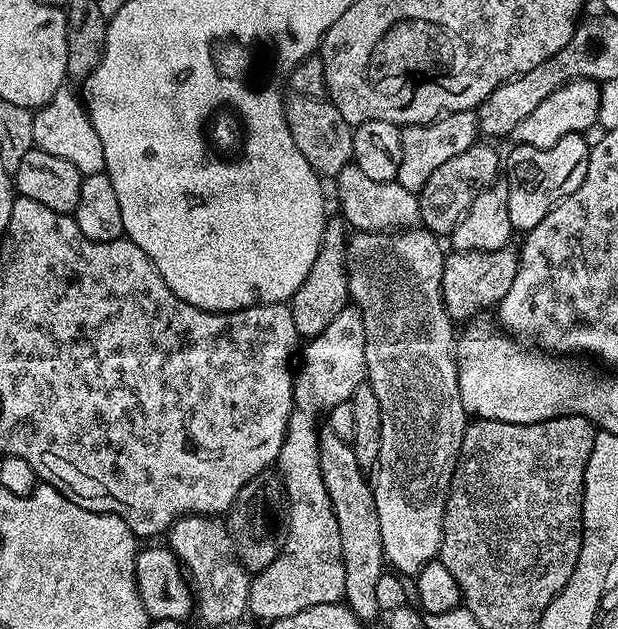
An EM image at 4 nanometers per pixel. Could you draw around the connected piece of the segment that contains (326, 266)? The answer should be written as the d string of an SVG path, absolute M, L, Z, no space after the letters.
M341 216L330 217L326 221L315 264L311 264L307 280L299 284L288 303L291 316L295 316L295 328L302 339L311 340L319 336L323 328L327 328L327 324L331 324L331 320L335 320L335 316L339 316L339 312L343 312L350 305L347 262L345 266L345 230L347 231L347 223Z

